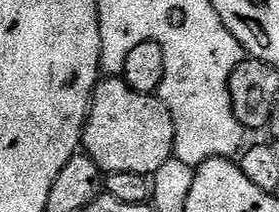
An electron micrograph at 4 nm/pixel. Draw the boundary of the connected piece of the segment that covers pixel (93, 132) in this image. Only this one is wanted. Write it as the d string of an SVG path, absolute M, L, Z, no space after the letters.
M118 76L100 80L91 97L87 125L83 129L82 148L104 174L129 171L150 178L161 163L172 160L175 151L175 128L172 110L158 96L133 91Z

